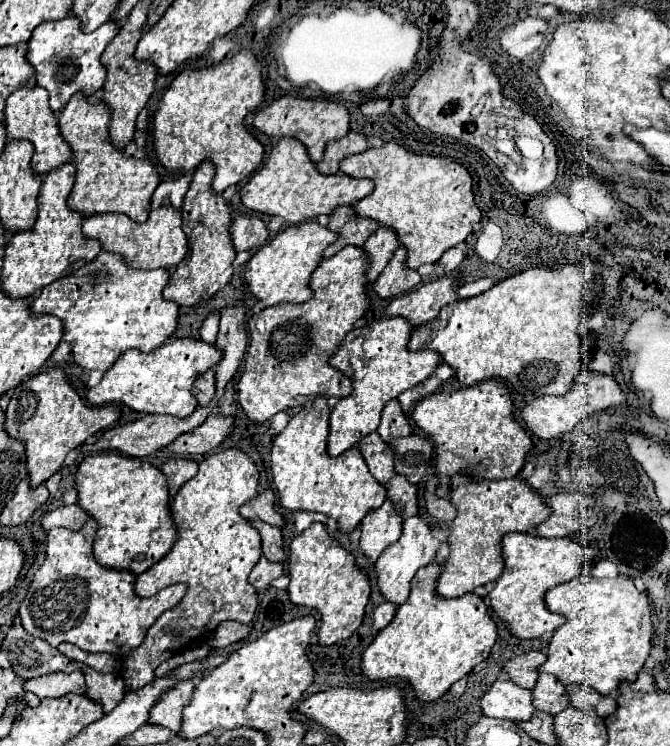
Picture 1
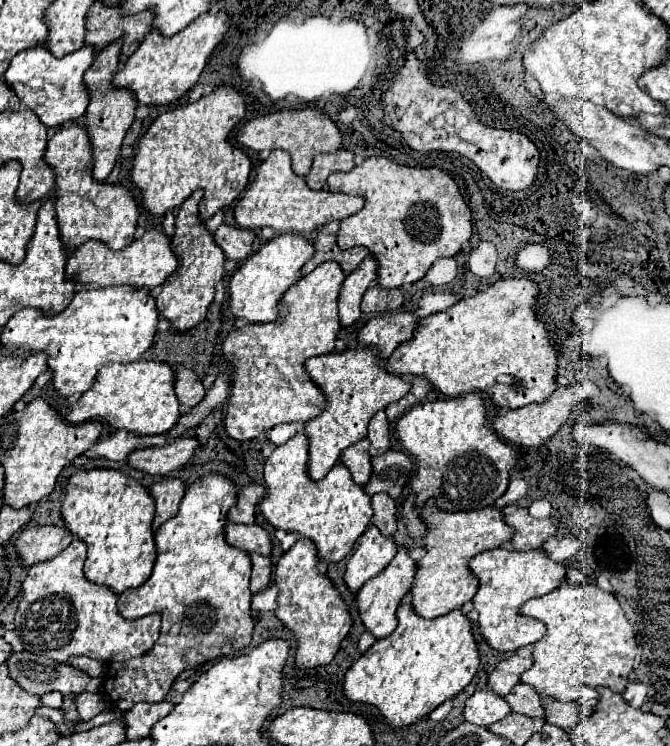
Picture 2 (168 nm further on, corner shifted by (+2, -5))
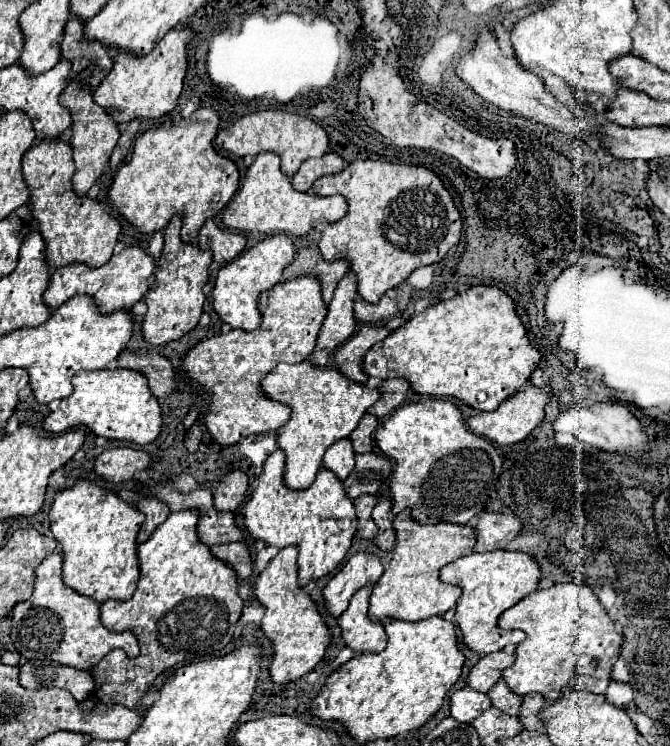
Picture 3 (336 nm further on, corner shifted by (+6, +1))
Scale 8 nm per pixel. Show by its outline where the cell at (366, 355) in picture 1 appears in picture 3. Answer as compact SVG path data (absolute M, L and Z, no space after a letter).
M310 362L300 364L278 364L260 384L260 390L268 394L270 400L278 400L290 406L292 414L286 426L276 430L278 448L284 450L284 484L292 490L308 488L318 470L322 468L324 452L340 438L358 426L366 410L380 398L378 390L368 386L358 386L356 382L344 378L334 366L312 366Z

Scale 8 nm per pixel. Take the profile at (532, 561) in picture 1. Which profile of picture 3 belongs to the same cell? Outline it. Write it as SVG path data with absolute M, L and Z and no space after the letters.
M494 550L494 552L482 552L482 554L468 554L460 556L454 562L446 564L440 570L440 580L450 582L454 586L462 588L462 596L456 604L456 622L462 632L462 642L486 656L490 652L498 652L508 644L520 644L524 638L522 630L500 630L498 628L498 616L532 594L538 586L540 568L538 564L524 552L506 552L506 550Z

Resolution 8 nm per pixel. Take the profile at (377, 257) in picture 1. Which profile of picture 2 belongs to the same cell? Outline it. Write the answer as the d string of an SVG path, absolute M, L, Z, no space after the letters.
M370 254L362 260L362 264L358 264L354 272L350 272L350 276L346 276L340 290L340 300L338 300L342 326L350 326L360 318L362 296L376 278L378 278L378 264L374 264L374 256Z

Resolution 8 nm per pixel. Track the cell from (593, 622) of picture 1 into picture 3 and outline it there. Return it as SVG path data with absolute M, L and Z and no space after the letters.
M568 582L532 592L508 608L498 618L498 626L502 630L520 628L526 634L516 646L514 664L502 672L502 680L506 680L514 694L526 696L538 692L550 700L558 698L566 684L592 694L604 694L608 688L612 666L620 654L620 636L590 586Z

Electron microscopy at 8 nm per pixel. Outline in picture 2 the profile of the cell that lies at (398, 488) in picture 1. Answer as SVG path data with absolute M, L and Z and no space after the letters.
M380 492L372 496L372 508L374 508L372 524L378 526L384 536L392 536L396 532L396 522L398 522L396 500L386 496L386 492Z

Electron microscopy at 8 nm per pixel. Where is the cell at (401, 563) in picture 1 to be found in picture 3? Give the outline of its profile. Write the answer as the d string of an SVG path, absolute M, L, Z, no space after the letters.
M374 586L358 590L350 600L350 606L340 616L338 626L342 630L342 642L358 654L364 652L382 652L386 648L388 636L382 624L376 624L368 618L368 598Z

